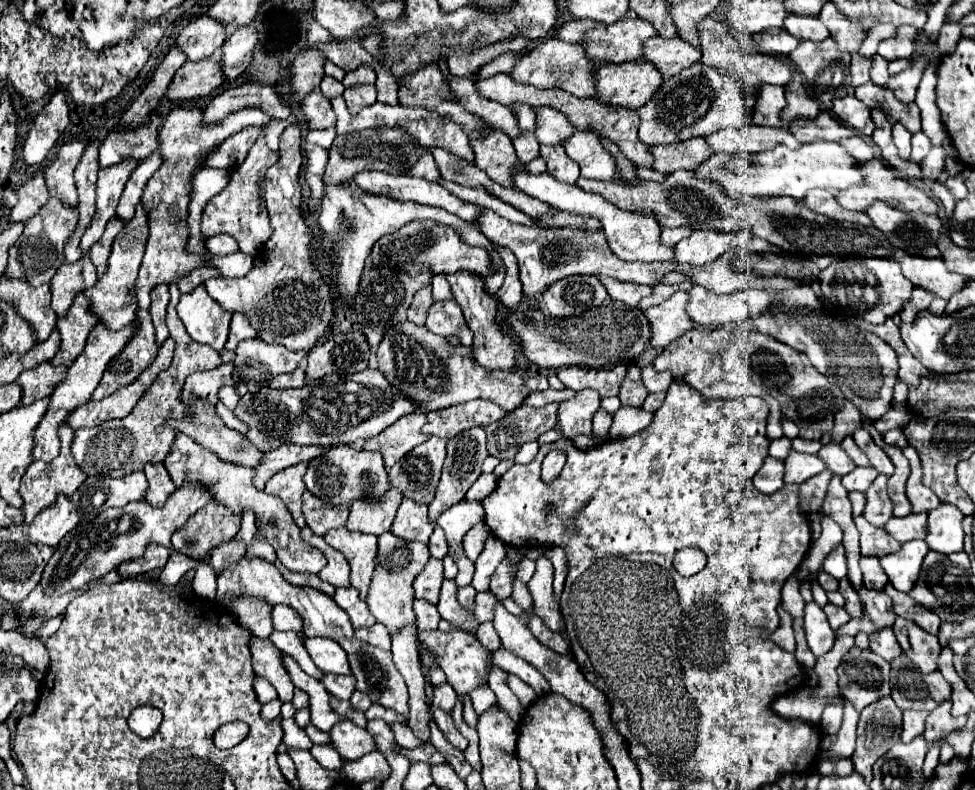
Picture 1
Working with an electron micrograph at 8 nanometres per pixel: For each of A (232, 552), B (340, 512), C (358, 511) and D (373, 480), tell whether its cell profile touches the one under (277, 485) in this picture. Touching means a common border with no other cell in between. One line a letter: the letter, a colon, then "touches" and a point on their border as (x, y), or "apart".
A: apart
B: touches (301, 509)
C: apart
D: touches (303, 476)

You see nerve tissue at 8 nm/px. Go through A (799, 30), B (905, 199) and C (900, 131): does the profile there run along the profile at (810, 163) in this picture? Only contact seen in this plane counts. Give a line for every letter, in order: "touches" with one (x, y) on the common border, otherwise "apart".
A: apart
B: touches (854, 184)
C: apart

